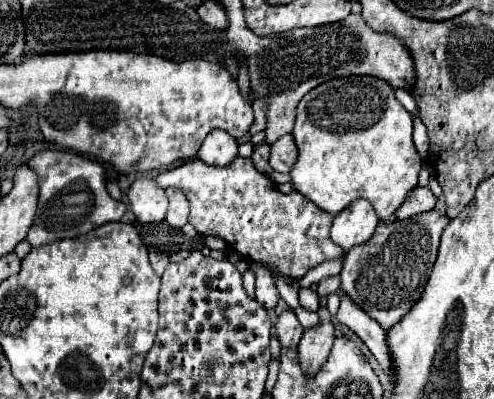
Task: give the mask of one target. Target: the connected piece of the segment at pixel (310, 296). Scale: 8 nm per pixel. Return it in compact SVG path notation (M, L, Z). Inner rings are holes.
M314 288L300 290L300 306L306 308L306 310L316 310L316 306L318 306L318 294L314 292Z

